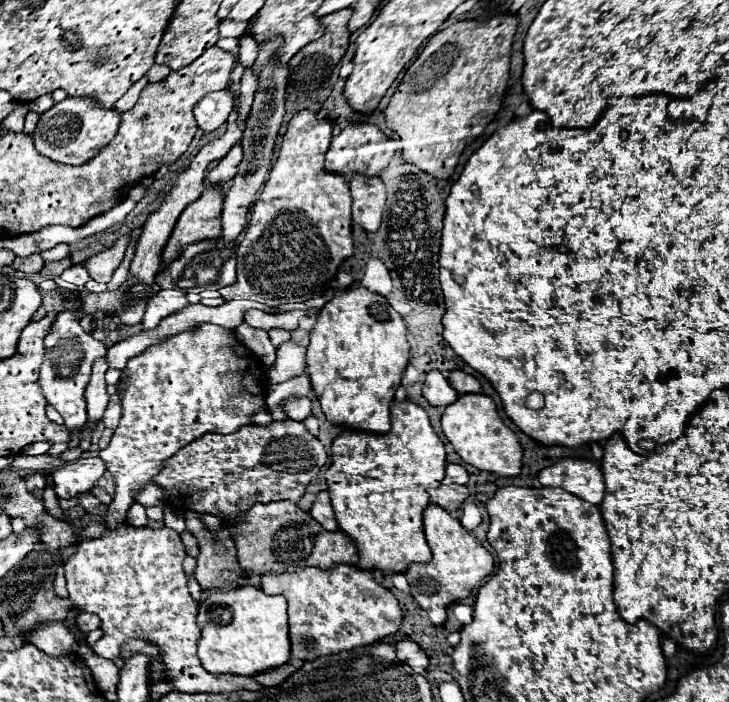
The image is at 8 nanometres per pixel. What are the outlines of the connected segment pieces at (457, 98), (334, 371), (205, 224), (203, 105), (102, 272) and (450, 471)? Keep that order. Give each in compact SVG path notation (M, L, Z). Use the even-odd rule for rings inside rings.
M499 12L485 20L459 20L433 34L407 68L385 108L387 126L403 140L403 158L433 178L449 178L463 148L493 120L509 80L509 56L517 14Z
M361 284L333 290L331 300L317 314L315 328L309 334L311 342L307 346L307 374L329 422L363 432L389 432L389 406L409 362L409 344L405 340L405 332L405 322L389 306L385 296L371 292Z
M207 186L203 194L181 212L169 242L163 246L163 266L169 266L173 260L177 260L185 246L197 244L201 240L215 240L221 236L221 202L221 188Z
M229 90L211 92L203 100L197 102L195 120L203 132L213 132L227 120L233 106L235 106L233 92Z
M121 236L121 238L115 240L115 244L113 244L111 248L107 248L105 252L99 252L99 254L87 258L85 262L81 262L81 266L89 272L91 280L107 284L107 282L111 280L113 270L115 270L115 268L121 264L121 260L123 260L125 248L127 248L127 238Z
M447 464L447 472L445 472L445 480L443 484L467 484L469 482L469 474L463 466L459 464Z

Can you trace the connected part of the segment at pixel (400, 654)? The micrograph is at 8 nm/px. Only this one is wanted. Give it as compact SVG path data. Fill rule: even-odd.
M401 640L395 644L397 658L411 668L427 668L429 666L429 656L423 652L423 648L411 640Z

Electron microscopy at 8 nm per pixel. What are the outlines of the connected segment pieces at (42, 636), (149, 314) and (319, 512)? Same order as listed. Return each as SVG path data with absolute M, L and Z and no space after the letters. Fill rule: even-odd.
M49 622L41 624L33 632L29 632L27 640L35 644L39 650L43 650L49 656L67 656L77 652L77 642L73 640L71 632L65 628L63 622Z
M159 290L147 302L147 310L145 310L145 316L141 320L143 332L157 328L157 324L163 318L177 314L185 306L189 306L189 300L187 300L187 294L183 290Z
M319 492L309 514L325 528L325 530L337 530L337 522L335 522L335 514L331 508L331 500L327 492Z

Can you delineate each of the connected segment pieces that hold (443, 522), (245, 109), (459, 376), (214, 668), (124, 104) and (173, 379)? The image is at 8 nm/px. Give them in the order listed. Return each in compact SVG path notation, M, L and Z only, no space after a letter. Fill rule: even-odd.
M429 504L423 513L423 526L427 542L431 546L431 562L411 564L405 570L405 578L411 586L411 594L417 604L427 610L433 624L445 622L445 610L451 602L467 598L475 586L479 586L493 572L493 556L467 532L457 518L441 510L437 504Z
M247 68L243 78L241 78L239 96L237 96L237 112L239 112L237 120L241 120L241 124L245 124L245 120L247 120L247 114L249 114L255 90L257 90L257 76L251 72L251 68Z
M455 370L449 374L449 382L453 384L453 388L457 388L459 394L469 394L469 392L481 392L481 384L475 376L463 372L463 370Z
M237 586L225 592L213 592L199 604L197 624L201 628L199 638L199 660L205 670L213 674L243 674L255 676L269 668L277 668L289 662L289 630L287 630L287 602L283 596L269 596L255 586Z
M143 76L141 80L137 80L137 82L121 96L121 100L117 100L117 104L115 104L117 112L127 112L127 110L131 110L131 108L137 104L139 94L141 94L141 90L143 90L145 86L147 86L147 78Z
M197 324L127 360L117 382L123 416L109 446L99 450L115 480L115 496L105 516L109 528L125 522L135 492L153 482L167 456L207 432L237 432L253 424L257 412L267 410L265 368L257 356L239 354L235 346L237 338L229 328Z

